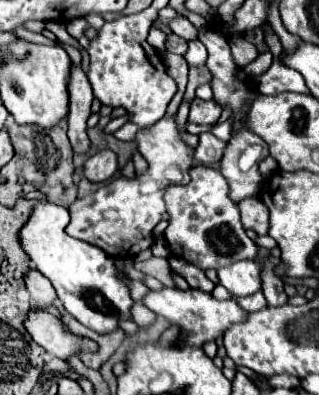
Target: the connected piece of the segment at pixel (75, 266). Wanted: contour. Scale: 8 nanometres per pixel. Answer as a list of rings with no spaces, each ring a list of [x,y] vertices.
[[[39,202],[33,206],[23,230],[19,230],[19,244],[27,252],[35,268],[47,276],[63,302],[63,308],[75,316],[81,324],[95,332],[111,332],[119,326],[119,320],[131,318],[131,296],[125,280],[117,278],[113,258],[107,256],[101,248],[91,246],[83,240],[71,238],[65,232],[69,222],[69,212],[65,206],[53,202]]]

